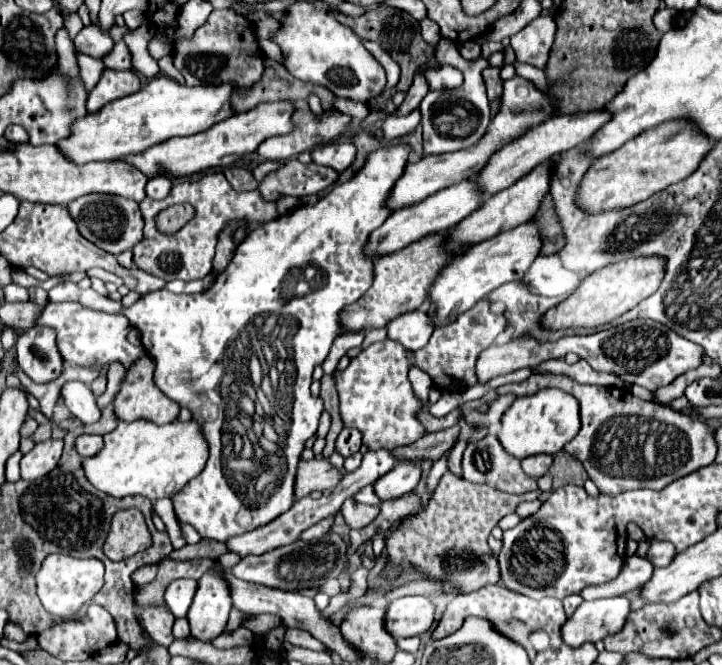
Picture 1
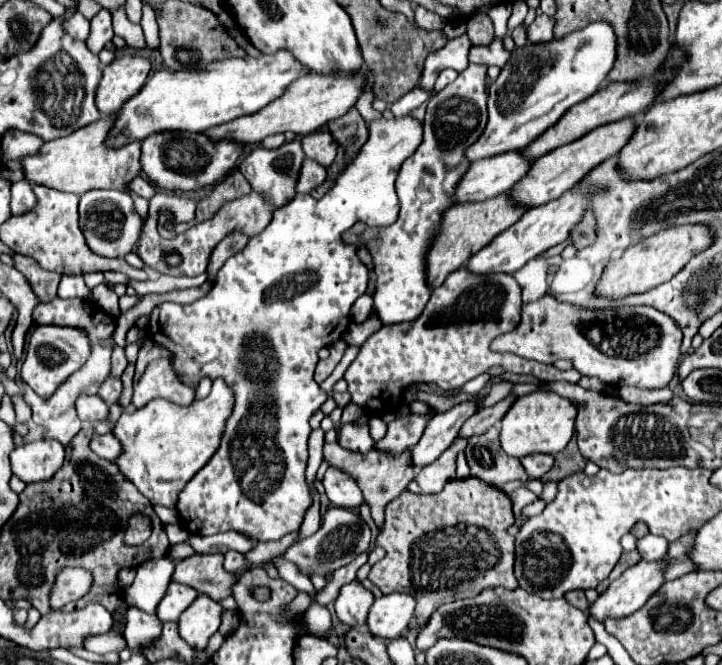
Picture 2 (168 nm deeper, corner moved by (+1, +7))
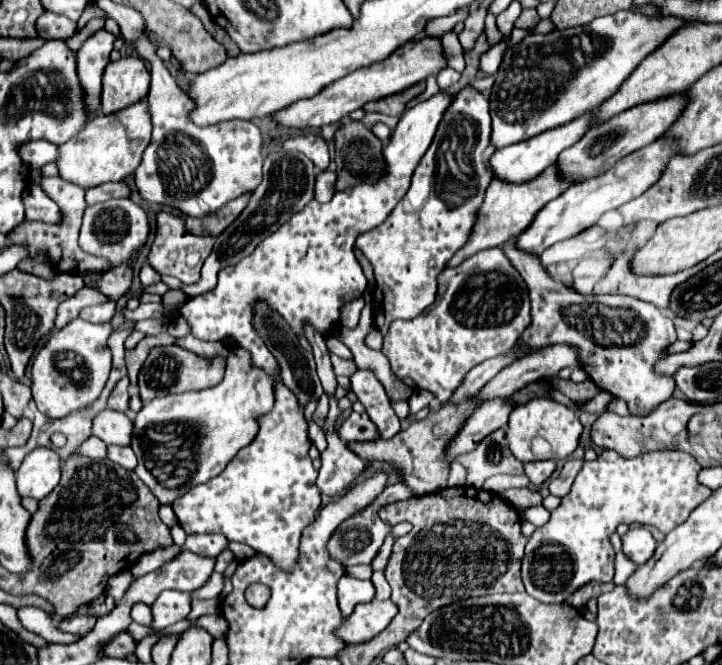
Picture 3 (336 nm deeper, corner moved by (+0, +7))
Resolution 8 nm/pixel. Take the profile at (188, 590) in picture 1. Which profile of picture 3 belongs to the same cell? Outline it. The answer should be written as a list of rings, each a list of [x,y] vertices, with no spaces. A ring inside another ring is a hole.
[[[162,591],[152,603],[152,629],[164,631],[190,613],[190,595],[182,591]]]

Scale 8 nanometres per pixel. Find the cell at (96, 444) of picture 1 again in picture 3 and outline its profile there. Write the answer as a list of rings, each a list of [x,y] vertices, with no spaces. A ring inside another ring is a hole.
[[[108,447],[108,459],[128,471],[136,467],[136,455],[130,447]]]

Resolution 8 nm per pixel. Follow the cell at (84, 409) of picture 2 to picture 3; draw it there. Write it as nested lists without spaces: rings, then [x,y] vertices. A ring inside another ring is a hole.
[[[106,409],[96,415],[92,431],[96,437],[100,437],[106,445],[130,445],[132,441],[132,429],[134,421],[130,415]]]

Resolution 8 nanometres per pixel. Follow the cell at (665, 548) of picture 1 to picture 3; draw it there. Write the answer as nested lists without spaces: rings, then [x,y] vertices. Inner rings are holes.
[[[634,527],[634,529],[628,529],[628,533],[622,535],[622,551],[624,555],[642,565],[646,563],[652,555],[654,555],[654,549],[656,549],[656,541],[652,537],[652,533],[644,527]]]

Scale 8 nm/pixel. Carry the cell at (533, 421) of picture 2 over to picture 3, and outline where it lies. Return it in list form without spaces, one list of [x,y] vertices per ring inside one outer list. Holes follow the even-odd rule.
[[[538,397],[524,405],[518,405],[510,415],[508,431],[506,431],[510,451],[522,463],[538,461],[538,459],[564,461],[578,447],[580,435],[582,435],[582,423],[578,421],[576,413],[570,411],[566,405],[546,397]]]

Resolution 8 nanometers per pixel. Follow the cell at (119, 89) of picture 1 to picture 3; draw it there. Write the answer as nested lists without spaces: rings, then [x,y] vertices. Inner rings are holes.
[[[122,57],[120,61],[112,61],[106,71],[104,71],[104,79],[102,79],[102,113],[110,115],[116,113],[124,107],[130,107],[142,99],[148,97],[148,87],[150,87],[150,73],[144,65],[142,59],[138,57]]]

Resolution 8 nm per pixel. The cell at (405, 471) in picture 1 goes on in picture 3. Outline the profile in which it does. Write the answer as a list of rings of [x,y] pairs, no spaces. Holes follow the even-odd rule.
[[[556,343],[542,349],[528,351],[524,357],[516,359],[512,365],[502,369],[488,385],[484,385],[490,399],[502,395],[514,395],[522,387],[536,383],[540,379],[556,377],[564,367],[578,365],[578,349],[568,343]]]

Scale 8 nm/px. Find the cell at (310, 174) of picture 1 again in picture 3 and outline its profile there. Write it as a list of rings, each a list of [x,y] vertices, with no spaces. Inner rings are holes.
[[[322,171],[316,179],[316,201],[328,203],[336,191],[334,185],[336,185],[336,173],[334,171]]]

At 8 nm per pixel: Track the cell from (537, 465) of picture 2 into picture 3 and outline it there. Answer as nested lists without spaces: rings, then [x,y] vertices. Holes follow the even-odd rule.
[[[534,461],[526,463],[526,477],[530,479],[530,487],[540,487],[556,469],[554,461]]]

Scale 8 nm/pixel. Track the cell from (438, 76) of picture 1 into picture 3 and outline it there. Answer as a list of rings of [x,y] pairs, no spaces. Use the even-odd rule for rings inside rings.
[[[446,67],[446,69],[442,69],[440,73],[438,73],[438,85],[440,85],[440,89],[444,91],[444,89],[448,89],[450,85],[454,85],[458,79],[460,79],[460,73],[458,71],[454,71],[452,67]]]

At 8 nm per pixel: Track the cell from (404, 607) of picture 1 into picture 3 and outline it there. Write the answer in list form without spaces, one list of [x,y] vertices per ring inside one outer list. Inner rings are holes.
[[[374,599],[370,603],[360,603],[352,615],[342,621],[342,625],[336,629],[336,635],[340,639],[348,639],[344,643],[366,643],[384,631],[396,613],[398,607],[394,607],[392,601]]]

